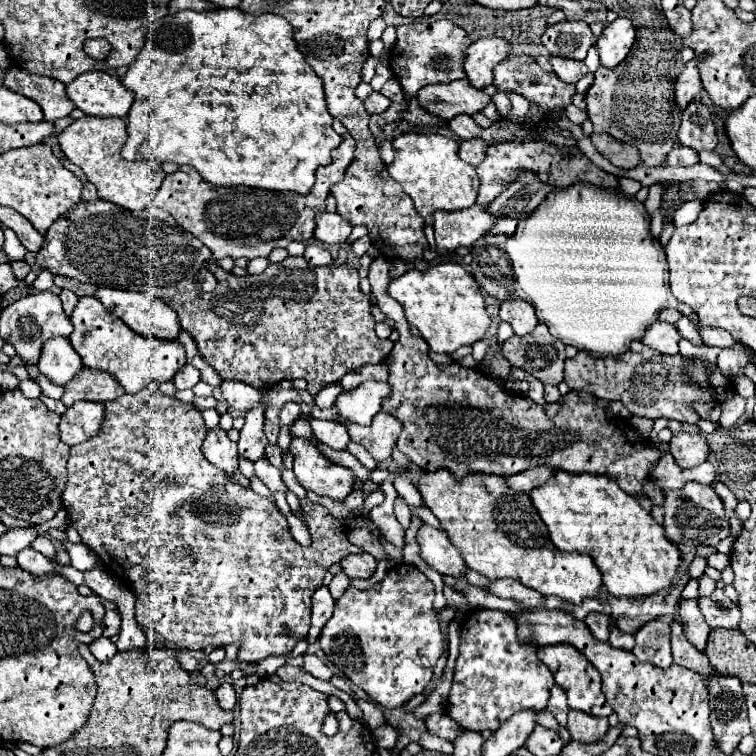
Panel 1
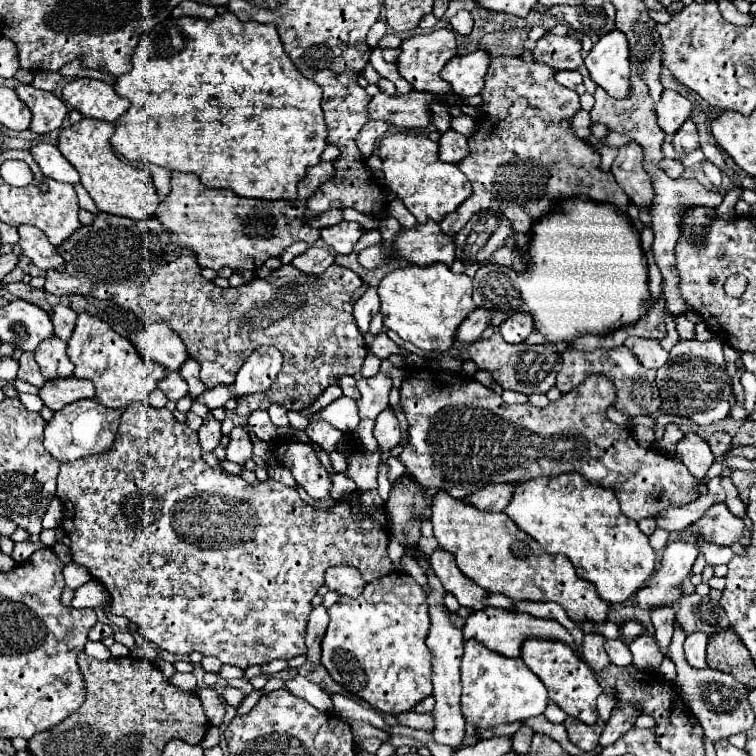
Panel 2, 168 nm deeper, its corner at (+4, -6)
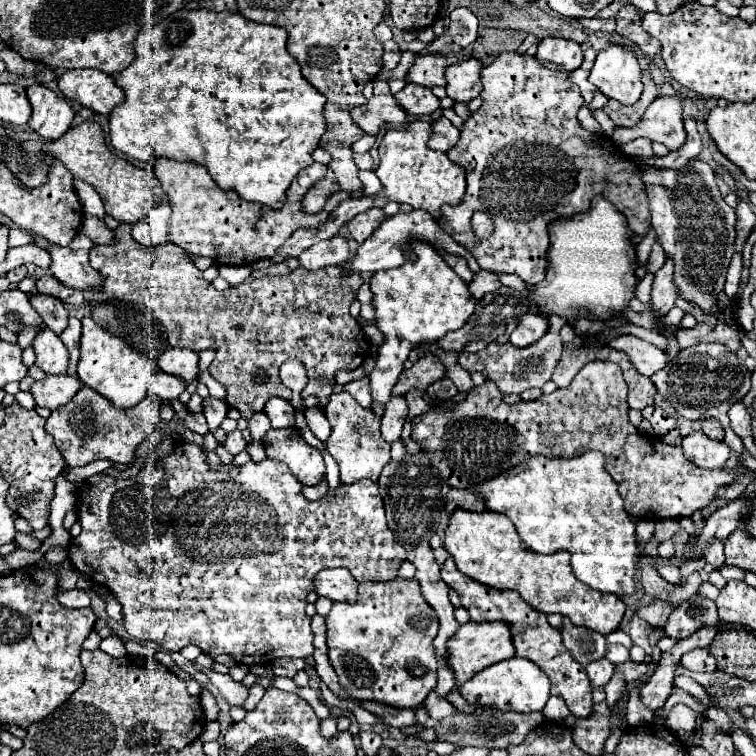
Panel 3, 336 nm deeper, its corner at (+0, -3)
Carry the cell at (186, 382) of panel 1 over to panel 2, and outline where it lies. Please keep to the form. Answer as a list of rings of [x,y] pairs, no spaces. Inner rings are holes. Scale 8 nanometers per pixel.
[[[167,372],[165,378],[159,380],[157,388],[165,392],[165,396],[173,402],[181,400],[187,394],[187,382],[183,382],[183,376],[179,372]]]

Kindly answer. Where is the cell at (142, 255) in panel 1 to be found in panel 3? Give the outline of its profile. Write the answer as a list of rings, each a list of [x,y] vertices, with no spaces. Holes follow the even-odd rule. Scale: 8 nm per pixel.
[[[121,223],[113,229],[113,243],[93,245],[89,253],[91,267],[103,277],[101,291],[75,291],[59,283],[53,275],[37,279],[37,291],[55,295],[69,305],[113,299],[143,303],[163,327],[171,331],[171,335],[179,335],[179,327],[191,323],[191,327],[195,327],[193,333],[177,343],[195,353],[215,349],[215,361],[209,365],[209,373],[227,389],[225,401],[239,409],[243,419],[263,411],[269,397],[291,399],[291,389],[279,379],[279,365],[285,359],[299,359],[309,373],[309,383],[301,391],[301,397],[317,395],[319,405],[325,407],[333,393],[335,373],[339,369],[357,369],[369,355],[371,345],[367,335],[349,315],[351,299],[363,285],[359,273],[345,273],[343,267],[327,267],[319,271],[297,267],[289,275],[249,277],[237,287],[217,291],[213,283],[203,279],[201,271],[183,249],[173,245],[143,247],[131,237],[131,229],[131,223]],[[259,369],[265,371],[265,379],[259,379]]]

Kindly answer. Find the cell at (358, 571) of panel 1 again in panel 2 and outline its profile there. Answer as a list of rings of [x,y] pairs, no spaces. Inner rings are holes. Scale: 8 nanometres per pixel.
[[[333,566],[325,574],[325,586],[331,592],[337,592],[341,596],[355,598],[361,594],[365,580],[361,578],[359,570],[351,568],[351,566]]]

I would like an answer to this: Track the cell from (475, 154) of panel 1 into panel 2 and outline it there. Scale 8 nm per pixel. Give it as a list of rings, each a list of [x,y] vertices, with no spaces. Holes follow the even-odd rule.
[[[447,130],[447,134],[443,134],[439,138],[439,158],[443,162],[451,162],[457,164],[461,158],[467,156],[467,136],[457,134],[453,130]]]

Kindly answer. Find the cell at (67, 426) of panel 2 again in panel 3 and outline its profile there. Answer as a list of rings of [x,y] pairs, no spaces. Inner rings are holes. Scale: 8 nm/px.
[[[81,387],[67,405],[51,411],[45,431],[55,439],[55,445],[69,467],[83,467],[97,459],[133,463],[137,445],[157,427],[157,423],[159,399],[155,395],[145,397],[131,409],[117,409],[107,399],[103,399],[103,395],[91,391],[91,387]]]

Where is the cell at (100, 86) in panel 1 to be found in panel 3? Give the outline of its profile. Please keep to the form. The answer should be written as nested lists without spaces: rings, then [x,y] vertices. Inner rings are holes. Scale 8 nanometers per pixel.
[[[71,69],[71,71],[67,71],[65,75],[59,77],[59,91],[67,99],[73,99],[73,101],[81,103],[83,107],[87,107],[95,113],[101,113],[105,117],[109,117],[111,111],[125,101],[125,93],[121,91],[121,87],[115,85],[115,79],[99,69]]]

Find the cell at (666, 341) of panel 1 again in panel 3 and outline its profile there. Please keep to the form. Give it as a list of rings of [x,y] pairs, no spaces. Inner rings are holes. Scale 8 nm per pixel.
[[[621,335],[621,337],[613,339],[609,345],[619,351],[625,351],[629,355],[631,363],[637,367],[637,371],[645,377],[651,377],[655,371],[663,369],[669,361],[667,355],[659,347],[655,347],[643,339],[637,339],[633,335]]]

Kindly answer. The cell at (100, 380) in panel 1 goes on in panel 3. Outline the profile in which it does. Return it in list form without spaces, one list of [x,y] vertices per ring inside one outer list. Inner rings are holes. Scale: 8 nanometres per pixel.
[[[47,375],[41,381],[35,381],[31,393],[39,407],[59,409],[81,389],[81,381],[71,375]]]

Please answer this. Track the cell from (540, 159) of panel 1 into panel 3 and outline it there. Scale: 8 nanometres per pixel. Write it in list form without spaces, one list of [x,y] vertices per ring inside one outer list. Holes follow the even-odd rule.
[[[501,53],[495,61],[481,71],[481,99],[483,105],[469,115],[461,127],[461,141],[447,153],[453,163],[461,165],[467,173],[467,191],[463,203],[455,207],[443,207],[439,225],[467,251],[475,261],[489,271],[505,271],[519,275],[527,285],[535,285],[545,279],[545,253],[549,247],[547,225],[555,219],[573,217],[587,211],[589,201],[595,195],[609,199],[625,217],[629,227],[637,235],[645,235],[651,223],[647,195],[643,181],[639,179],[639,169],[633,173],[633,163],[621,149],[617,149],[607,135],[595,135],[581,127],[577,121],[577,111],[583,107],[581,91],[569,81],[565,71],[547,69],[537,63],[531,55]],[[475,211],[485,211],[497,223],[499,229],[485,241],[477,241],[471,231],[471,215]]]

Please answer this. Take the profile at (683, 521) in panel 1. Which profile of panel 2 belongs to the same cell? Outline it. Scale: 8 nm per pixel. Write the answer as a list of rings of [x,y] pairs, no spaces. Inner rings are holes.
[[[715,504],[699,522],[691,526],[695,536],[703,536],[707,542],[717,546],[733,546],[745,536],[745,524],[735,518],[725,504]]]

